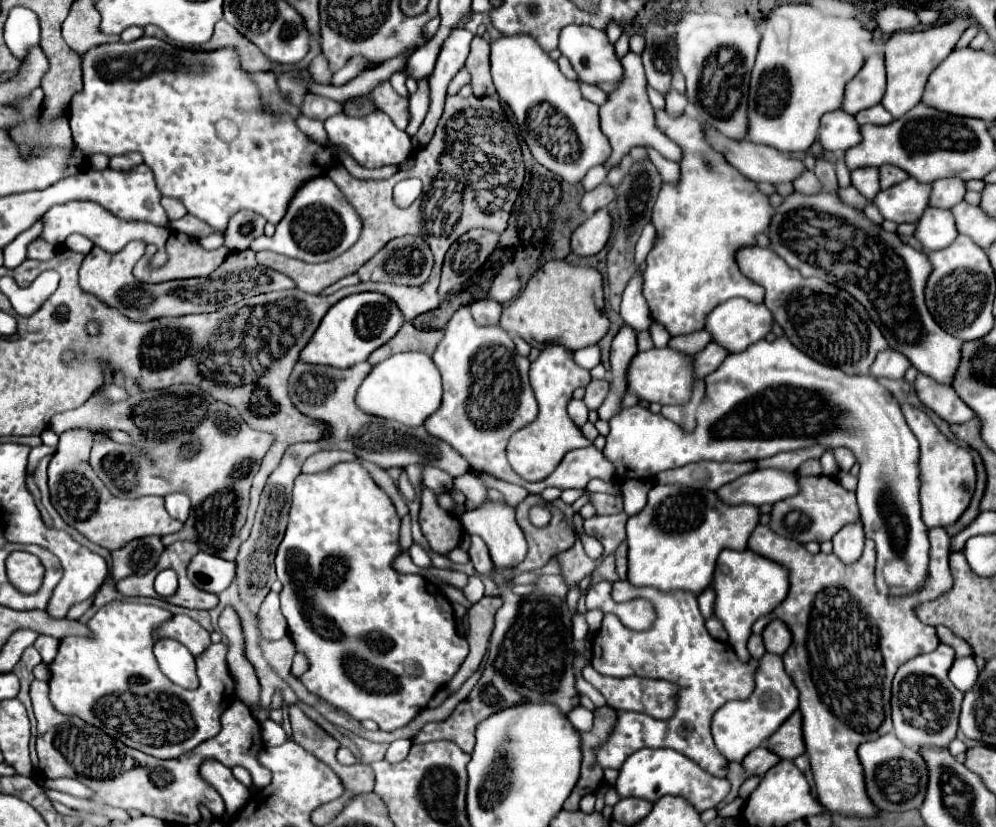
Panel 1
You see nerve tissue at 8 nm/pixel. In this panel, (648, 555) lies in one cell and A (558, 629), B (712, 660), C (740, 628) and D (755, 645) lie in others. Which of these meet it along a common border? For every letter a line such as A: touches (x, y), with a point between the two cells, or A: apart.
A: apart
B: touches (659, 589)
C: touches (717, 559)
D: apart

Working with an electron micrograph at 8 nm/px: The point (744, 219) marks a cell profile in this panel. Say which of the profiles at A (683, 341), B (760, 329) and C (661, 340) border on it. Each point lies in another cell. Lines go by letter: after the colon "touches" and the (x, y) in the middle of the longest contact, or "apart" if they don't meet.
A: touches (687, 333)
B: touches (728, 300)
C: touches (663, 328)

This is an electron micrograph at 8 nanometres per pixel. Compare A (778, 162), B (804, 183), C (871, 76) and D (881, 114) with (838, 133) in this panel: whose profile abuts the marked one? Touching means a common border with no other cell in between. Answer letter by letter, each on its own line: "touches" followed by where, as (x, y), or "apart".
A: apart
B: apart
C: touches (847, 112)
D: touches (857, 121)

